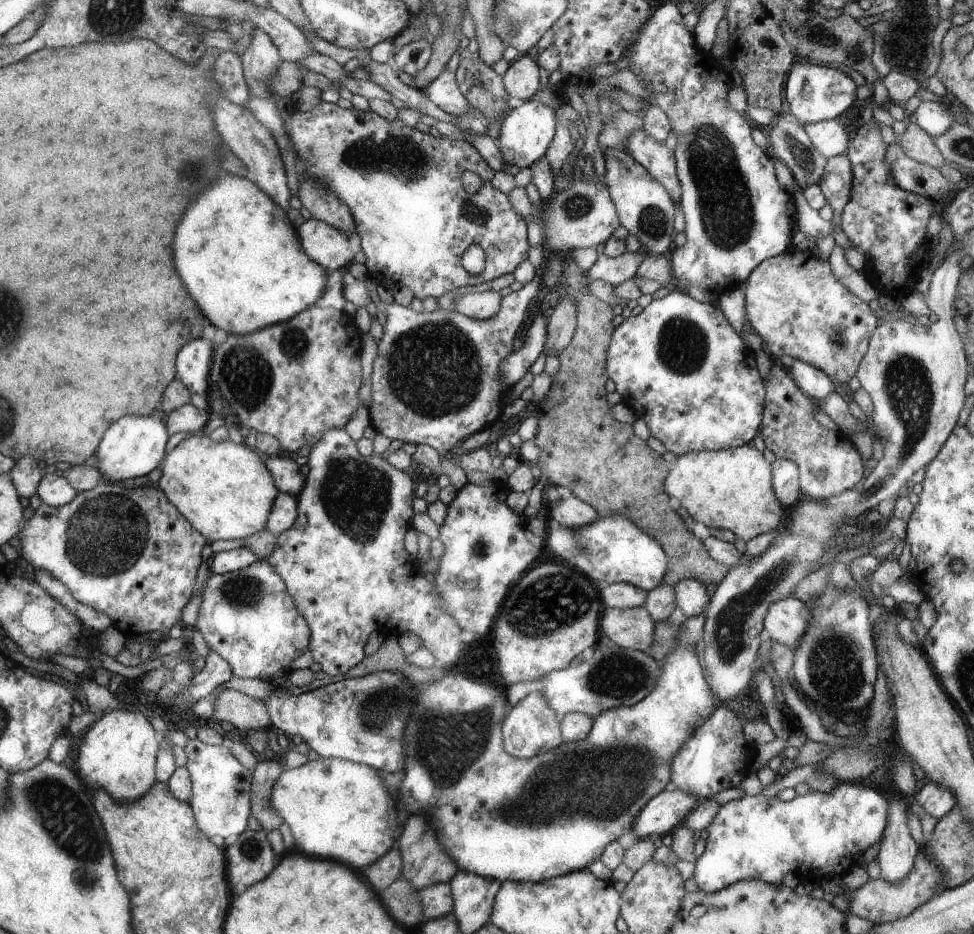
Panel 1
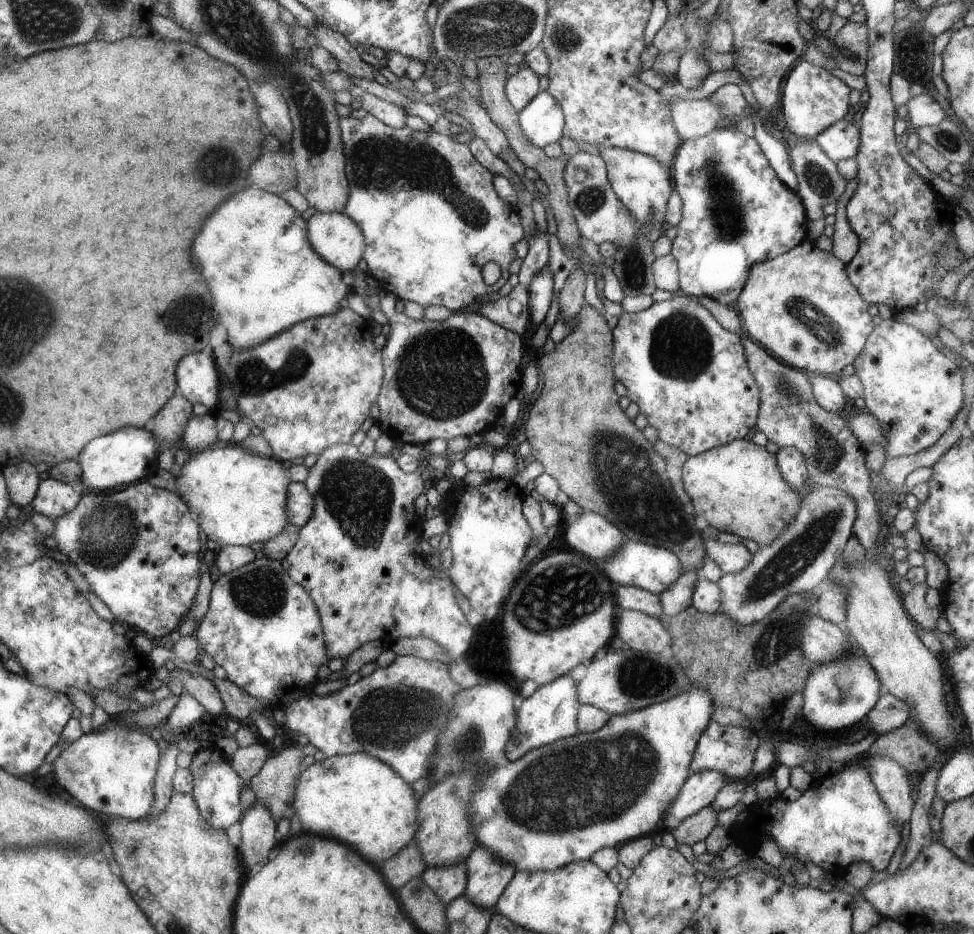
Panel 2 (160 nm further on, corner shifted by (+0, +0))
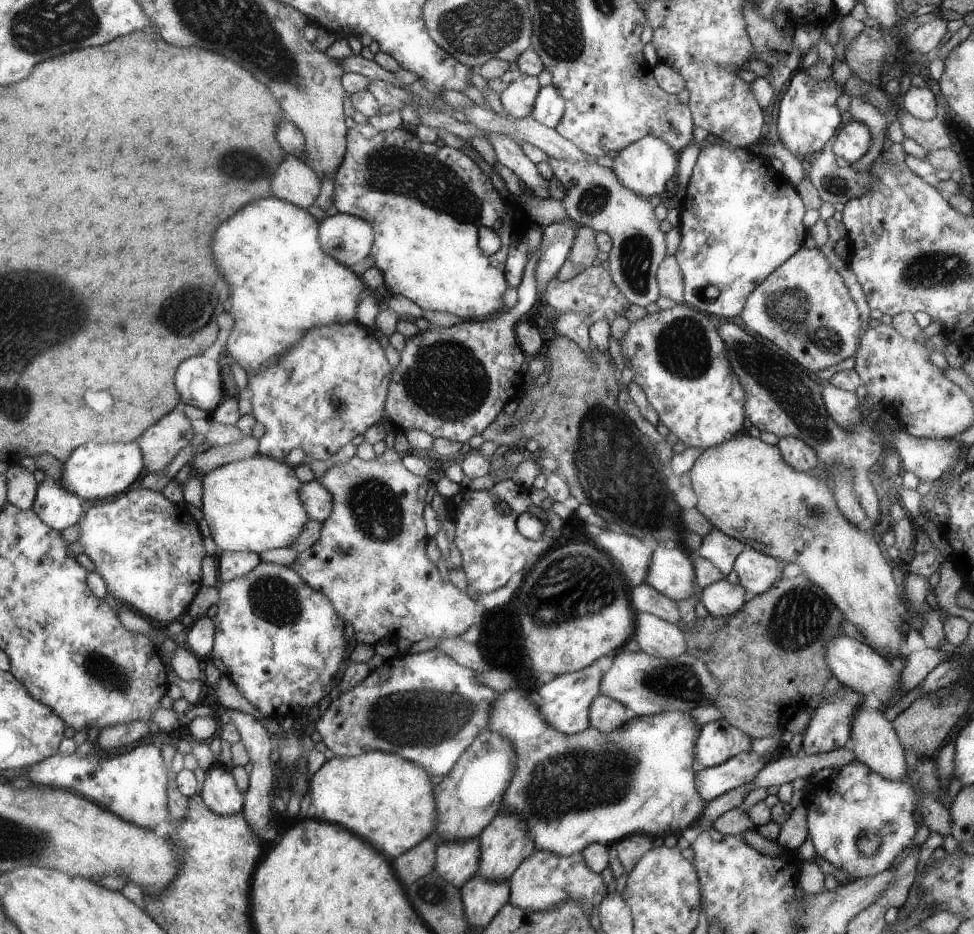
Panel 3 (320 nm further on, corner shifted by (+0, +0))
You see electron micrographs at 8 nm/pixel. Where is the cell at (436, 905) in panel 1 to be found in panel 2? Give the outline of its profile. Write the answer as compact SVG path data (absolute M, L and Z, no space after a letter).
M460 862L456 866L427 867L421 878L447 906L467 891L467 864Z

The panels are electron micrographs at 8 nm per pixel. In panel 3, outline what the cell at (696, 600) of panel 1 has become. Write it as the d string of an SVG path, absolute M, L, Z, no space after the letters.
M724 578L704 588L699 594L699 602L713 617L731 617L746 605L746 590Z

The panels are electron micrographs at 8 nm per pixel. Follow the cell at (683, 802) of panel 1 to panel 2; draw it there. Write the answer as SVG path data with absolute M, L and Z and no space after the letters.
M716 771L691 774L675 802L672 802L666 818L684 820L699 813L706 806L712 805L727 782L723 774Z

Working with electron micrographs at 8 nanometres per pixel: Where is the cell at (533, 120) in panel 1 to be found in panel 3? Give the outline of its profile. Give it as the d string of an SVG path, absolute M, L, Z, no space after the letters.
M551 84L541 87L529 116L540 124L554 129L565 112L566 102L564 97L560 94L559 87Z

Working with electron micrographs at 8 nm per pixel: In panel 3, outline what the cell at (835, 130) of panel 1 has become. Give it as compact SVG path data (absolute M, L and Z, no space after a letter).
M853 121L846 124L836 137L836 143L828 148L836 157L842 156L854 163L868 152L872 146L872 133L866 124Z

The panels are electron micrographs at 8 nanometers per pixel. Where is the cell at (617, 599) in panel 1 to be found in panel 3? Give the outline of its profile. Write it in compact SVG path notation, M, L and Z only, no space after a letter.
M646 583L638 588L632 588L631 606L635 607L638 613L650 613L671 623L678 623L681 620L677 601Z

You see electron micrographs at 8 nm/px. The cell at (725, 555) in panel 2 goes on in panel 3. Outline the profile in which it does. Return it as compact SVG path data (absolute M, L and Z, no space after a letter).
M758 547L746 548L740 553L734 569L739 584L746 590L746 599L750 600L770 590L776 581L784 578L785 562L771 557Z

